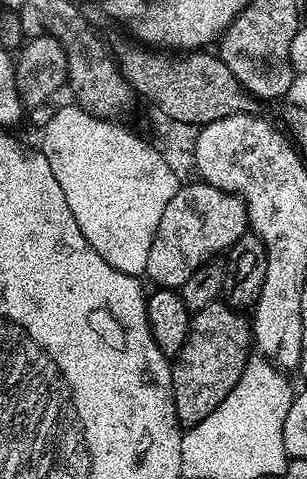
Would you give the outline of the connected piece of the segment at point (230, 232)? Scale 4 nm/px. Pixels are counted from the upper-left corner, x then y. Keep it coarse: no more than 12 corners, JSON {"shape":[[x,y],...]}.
{"shape":[[203,181],[176,190],[146,272],[178,289],[249,230],[238,196]]}

